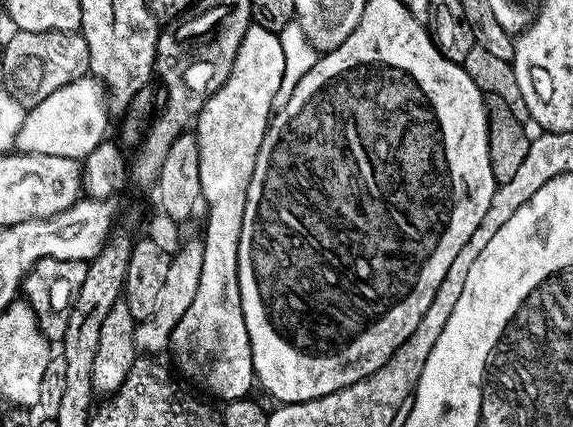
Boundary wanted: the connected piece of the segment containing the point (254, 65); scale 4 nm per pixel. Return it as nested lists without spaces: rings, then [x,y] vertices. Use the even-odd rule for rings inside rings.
[[[253,22],[248,26],[248,30],[244,30],[244,38],[240,42],[240,50],[236,50],[236,62],[232,62],[232,70],[228,74],[228,78],[224,82],[224,86],[220,86],[220,90],[216,90],[216,94],[212,94],[212,98],[208,98],[208,102],[202,107],[201,112],[196,117],[196,132],[198,135],[198,153],[200,154],[200,190],[202,191],[201,199],[206,204],[206,229],[200,232],[200,239],[203,244],[203,261],[201,263],[200,282],[196,289],[196,296],[192,300],[192,304],[185,310],[184,316],[176,323],[174,329],[171,330],[169,341],[169,351],[174,351],[174,360],[178,363],[178,368],[191,380],[194,384],[199,384],[206,392],[211,392],[214,396],[219,396],[222,402],[232,400],[244,400],[251,395],[250,392],[256,388],[256,377],[254,375],[254,363],[252,362],[252,346],[248,338],[248,326],[244,326],[244,310],[240,302],[240,282],[238,281],[238,251],[240,250],[240,230],[244,226],[244,206],[248,198],[248,186],[252,182],[252,170],[256,166],[256,154],[260,154],[260,142],[264,142],[264,134],[266,127],[270,124],[270,118],[276,108],[276,101],[279,99],[278,91],[282,88],[282,79],[286,76],[286,48],[282,45],[283,37],[279,33],[272,30],[264,30],[264,26],[256,26]]]

